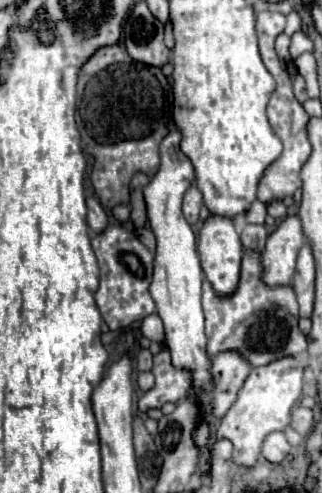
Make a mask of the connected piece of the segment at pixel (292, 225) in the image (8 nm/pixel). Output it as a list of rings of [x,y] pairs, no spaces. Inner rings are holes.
[[[288,215],[268,237],[262,253],[262,279],[266,285],[286,285],[294,277],[296,255],[304,245],[302,225],[296,215]]]

